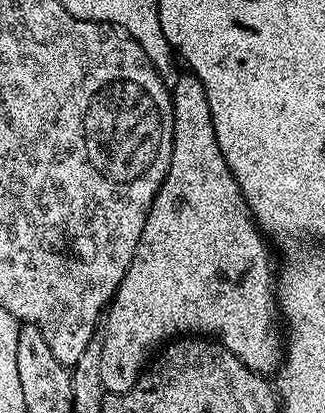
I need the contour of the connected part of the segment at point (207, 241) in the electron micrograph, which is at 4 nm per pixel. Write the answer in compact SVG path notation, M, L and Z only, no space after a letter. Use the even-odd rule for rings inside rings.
M183 72L183 75L175 83L173 81L170 83L169 89L171 92L171 107L173 108L173 152L169 160L169 172L163 183L160 184L157 196L149 208L145 228L141 228L141 240L137 240L137 252L133 252L133 260L129 260L129 272L125 272L117 292L111 298L105 311L105 321L101 326L103 340L103 347L101 348L101 384L107 394L129 392L129 388L133 388L133 384L137 384L140 374L143 373L152 355L164 344L170 343L180 336L206 336L217 341L226 350L233 352L233 356L240 358L249 369L262 376L274 375L281 365L281 338L280 335L279 338L275 335L277 270L274 265L271 267L271 250L267 247L268 239L260 230L259 223L251 217L251 211L247 209L247 201L243 199L241 188L237 184L229 164L225 164L221 144L217 144L217 132L213 132L213 112L209 112L209 96L205 92L201 80L196 74Z

